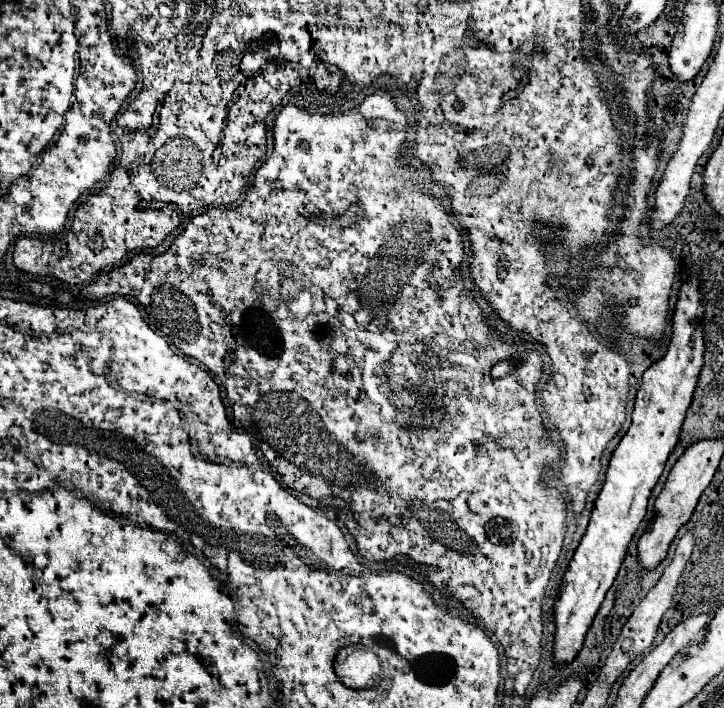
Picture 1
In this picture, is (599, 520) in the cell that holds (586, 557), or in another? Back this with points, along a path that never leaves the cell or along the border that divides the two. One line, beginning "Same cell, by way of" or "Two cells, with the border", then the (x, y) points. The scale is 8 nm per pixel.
Same cell, by way of (592, 539)

